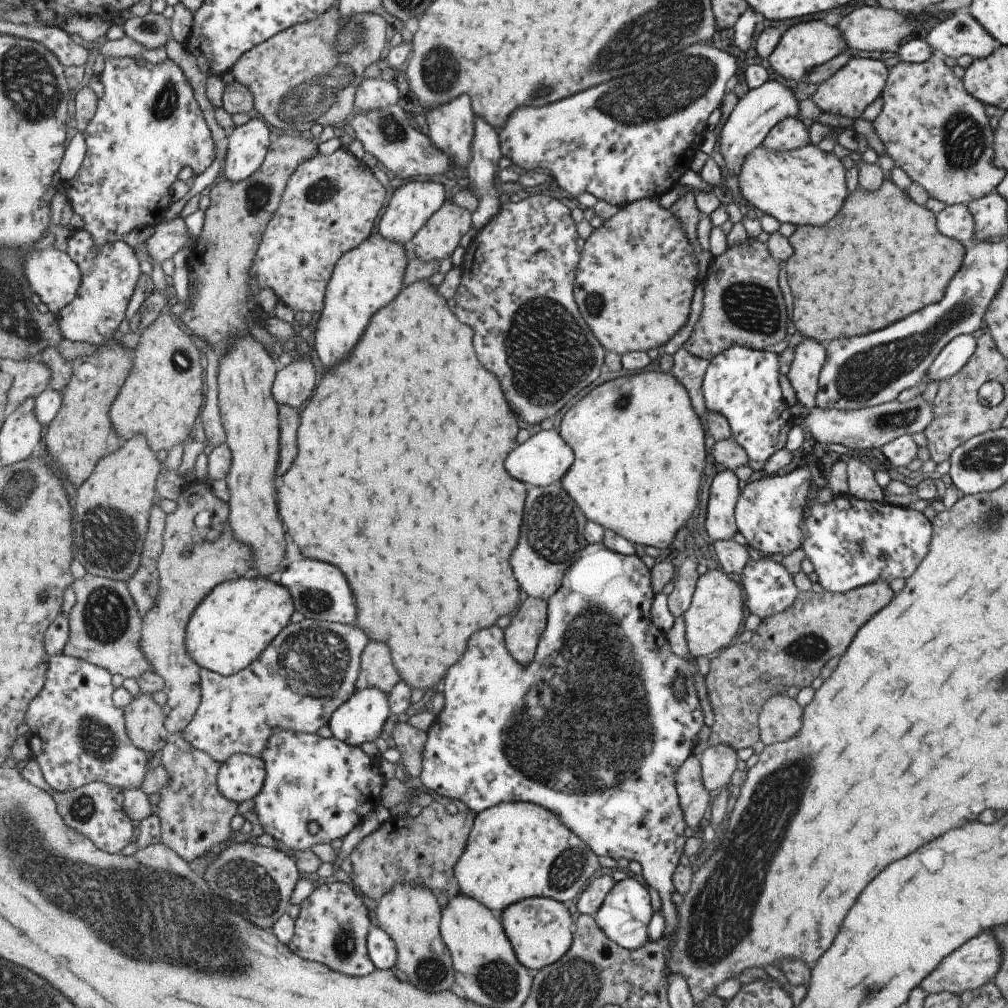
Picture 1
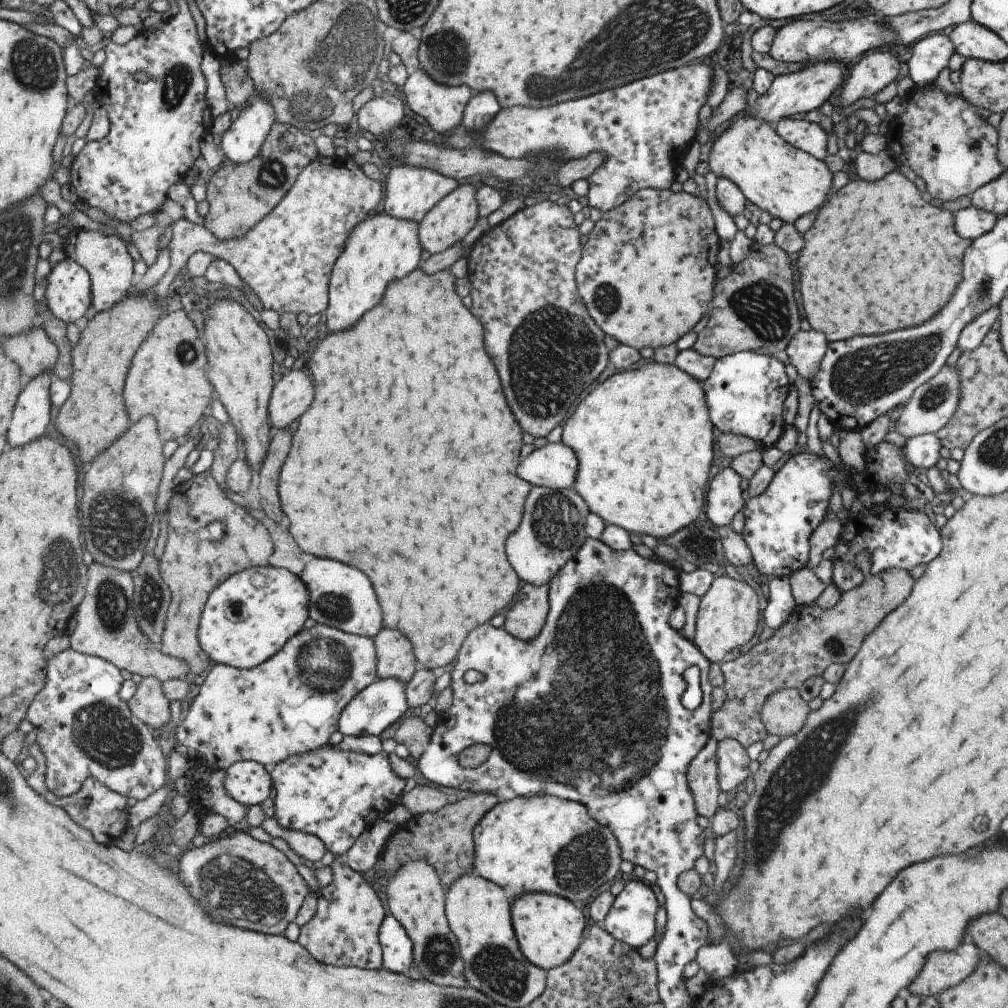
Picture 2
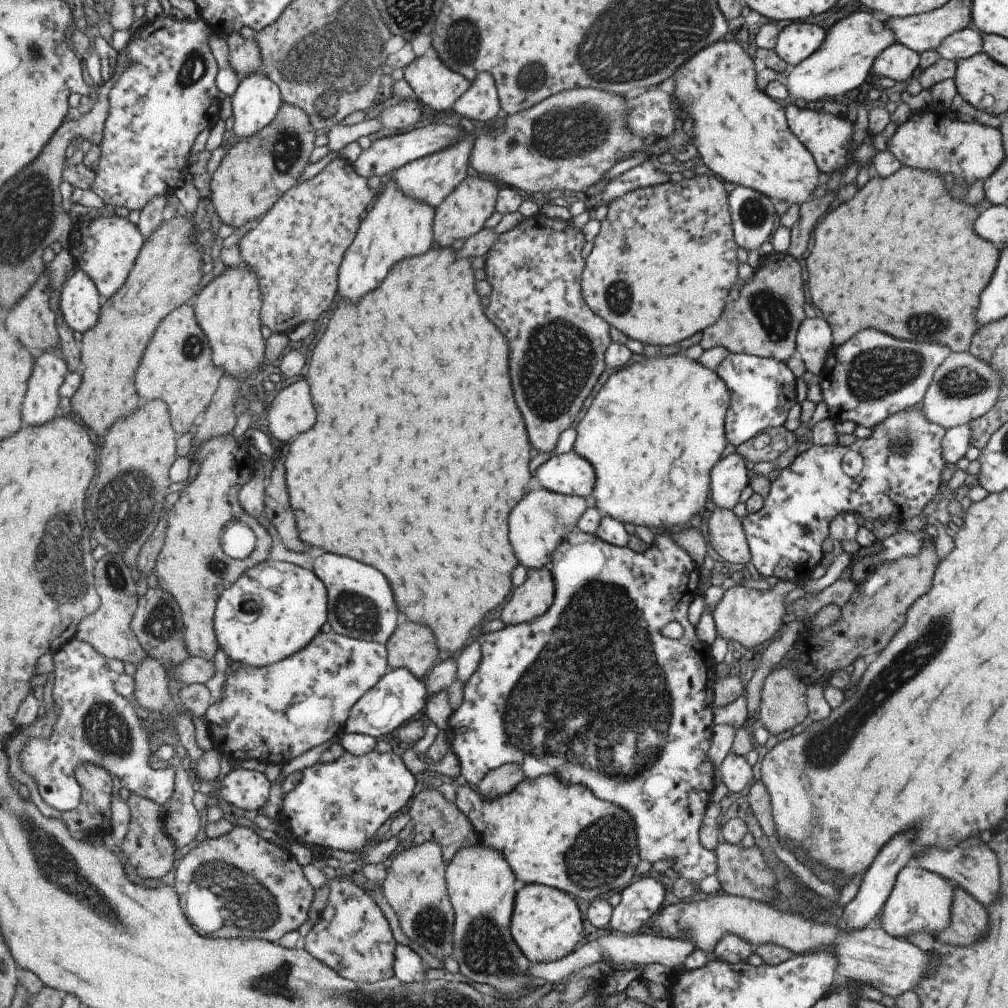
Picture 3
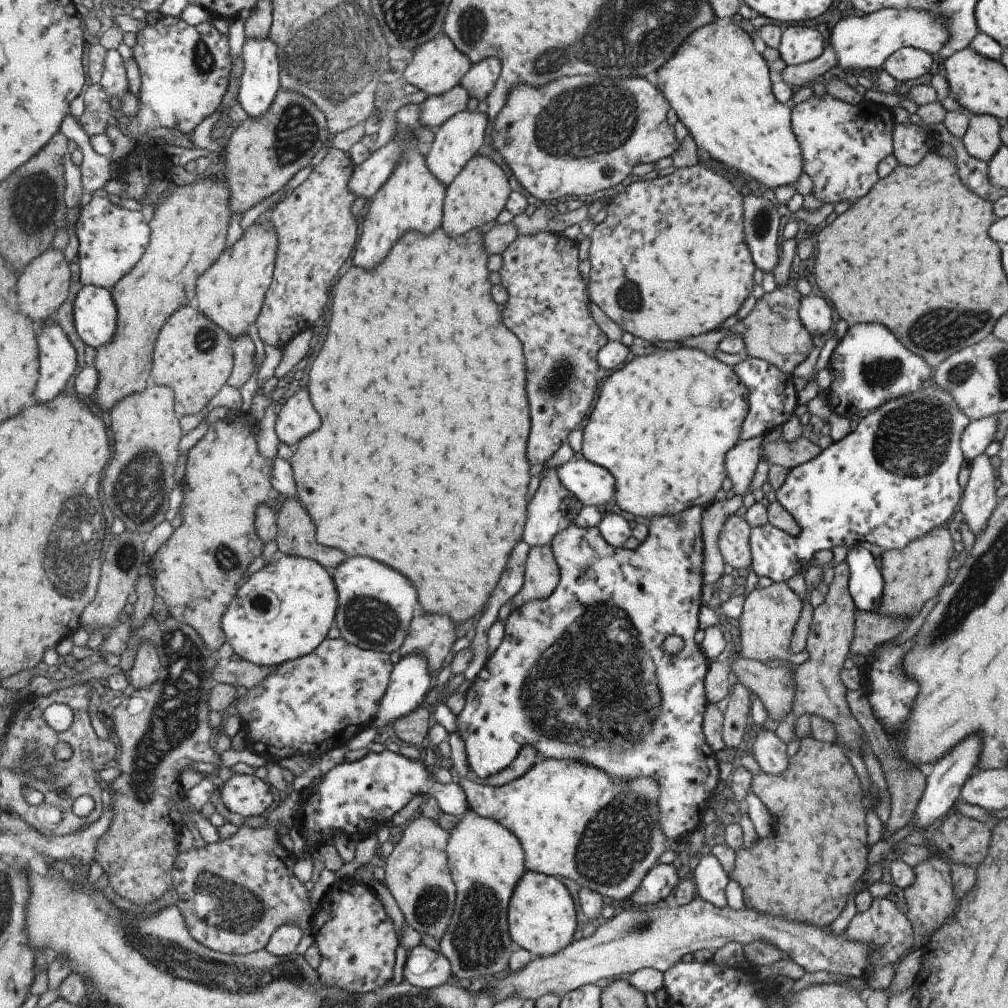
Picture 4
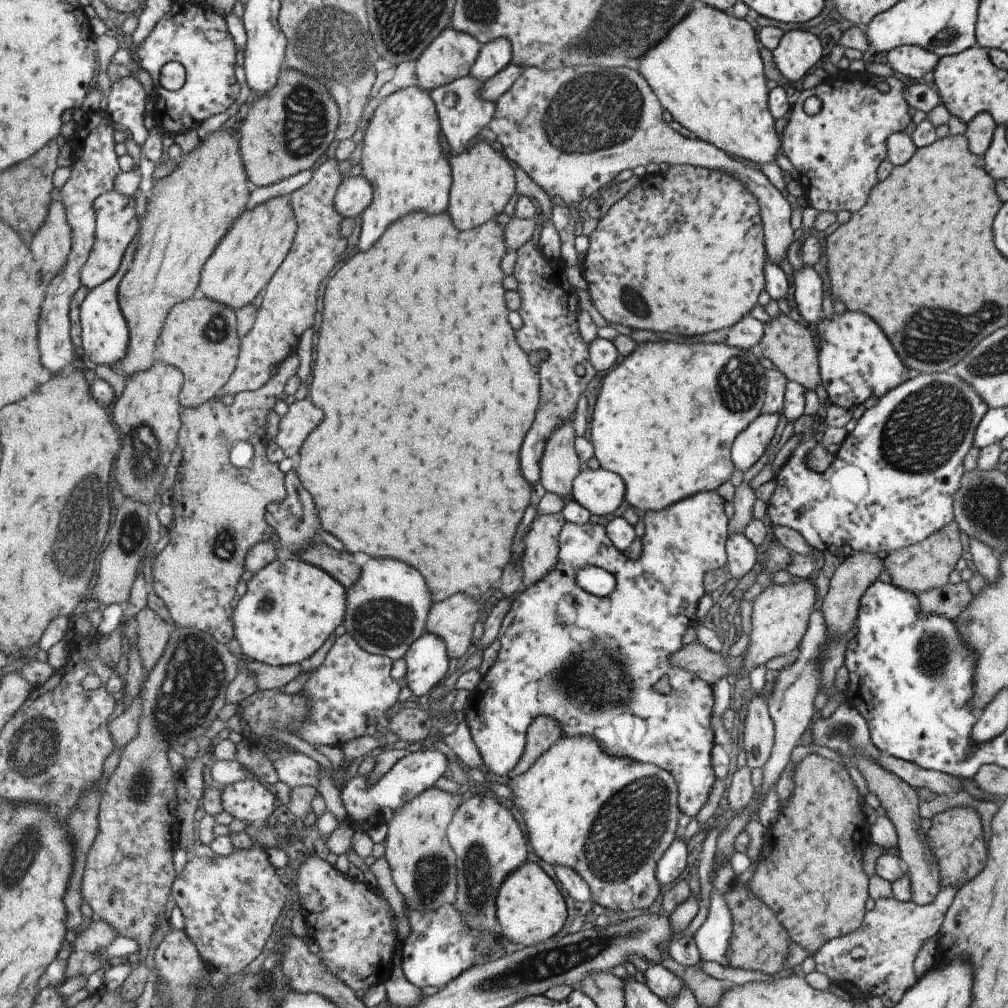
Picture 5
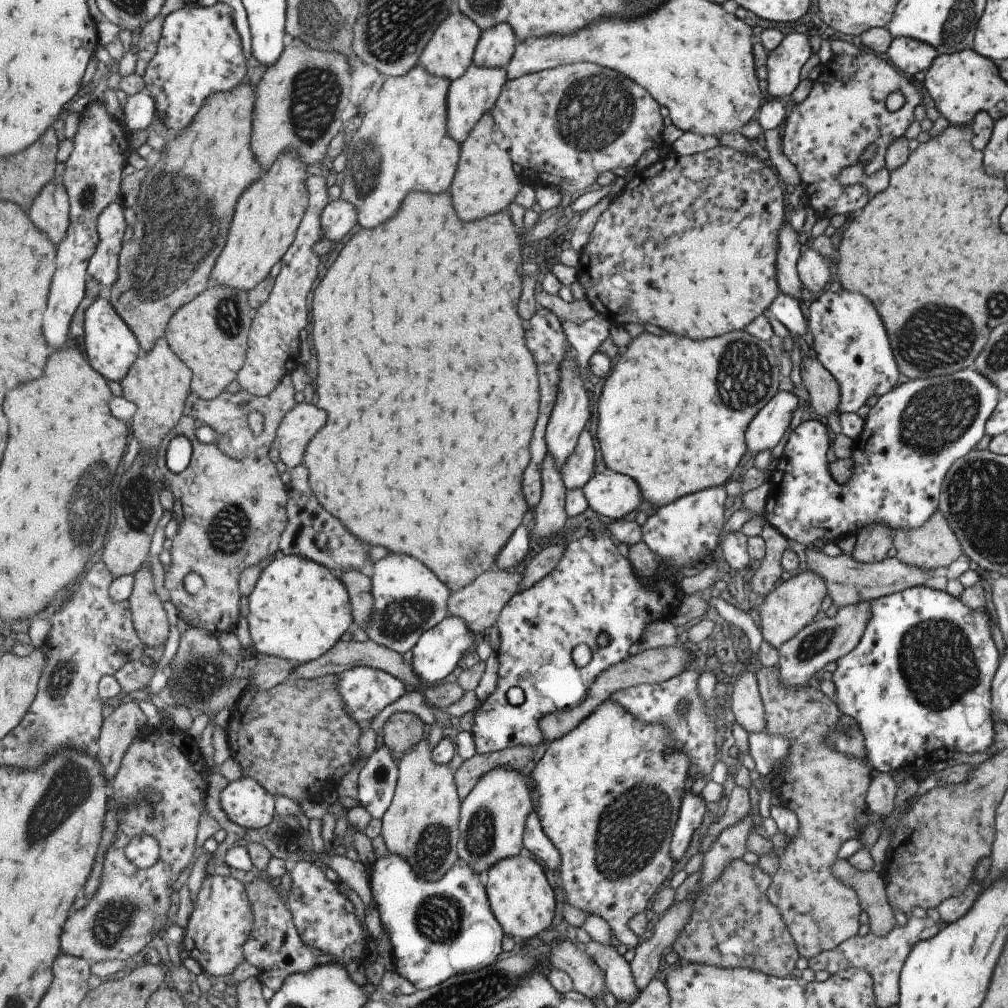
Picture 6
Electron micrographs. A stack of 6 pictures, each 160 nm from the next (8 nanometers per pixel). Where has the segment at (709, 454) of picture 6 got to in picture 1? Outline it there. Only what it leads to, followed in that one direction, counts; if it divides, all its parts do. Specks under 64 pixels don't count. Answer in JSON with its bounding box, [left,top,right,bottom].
[557,370,707,551]

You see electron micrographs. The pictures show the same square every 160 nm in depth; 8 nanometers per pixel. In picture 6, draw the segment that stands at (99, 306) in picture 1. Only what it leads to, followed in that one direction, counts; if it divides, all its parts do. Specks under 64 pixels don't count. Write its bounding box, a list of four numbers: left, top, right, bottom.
[88,201,127,286]

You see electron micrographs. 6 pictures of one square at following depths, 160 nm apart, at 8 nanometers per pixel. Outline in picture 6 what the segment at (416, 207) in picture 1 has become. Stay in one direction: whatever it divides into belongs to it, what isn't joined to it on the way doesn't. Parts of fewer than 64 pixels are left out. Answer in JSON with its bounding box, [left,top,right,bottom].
[446,63,507,143]

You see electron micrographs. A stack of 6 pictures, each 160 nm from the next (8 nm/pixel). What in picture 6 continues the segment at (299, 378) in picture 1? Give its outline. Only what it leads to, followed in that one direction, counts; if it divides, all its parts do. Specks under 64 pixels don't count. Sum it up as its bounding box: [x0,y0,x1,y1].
[277,404,327,470]

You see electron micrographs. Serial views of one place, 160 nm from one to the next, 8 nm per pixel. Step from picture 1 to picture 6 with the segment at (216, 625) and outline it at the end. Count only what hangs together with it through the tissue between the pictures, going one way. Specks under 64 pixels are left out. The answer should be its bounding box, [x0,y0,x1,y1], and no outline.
[248,555,355,665]

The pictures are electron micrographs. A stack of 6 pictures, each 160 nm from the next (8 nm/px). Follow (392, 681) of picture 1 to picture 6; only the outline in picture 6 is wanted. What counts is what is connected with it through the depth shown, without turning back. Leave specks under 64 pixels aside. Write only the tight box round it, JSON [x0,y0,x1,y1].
[448,566,522,637]

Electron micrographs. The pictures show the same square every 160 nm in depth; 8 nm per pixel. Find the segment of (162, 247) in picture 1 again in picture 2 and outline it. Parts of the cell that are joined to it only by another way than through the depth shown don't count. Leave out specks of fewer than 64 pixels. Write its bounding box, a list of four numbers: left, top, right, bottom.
[152,155,381,320]

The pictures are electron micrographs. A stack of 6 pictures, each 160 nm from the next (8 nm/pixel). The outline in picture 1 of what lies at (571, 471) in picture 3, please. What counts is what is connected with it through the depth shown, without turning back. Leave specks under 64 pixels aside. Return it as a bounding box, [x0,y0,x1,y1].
[505,430,573,487]

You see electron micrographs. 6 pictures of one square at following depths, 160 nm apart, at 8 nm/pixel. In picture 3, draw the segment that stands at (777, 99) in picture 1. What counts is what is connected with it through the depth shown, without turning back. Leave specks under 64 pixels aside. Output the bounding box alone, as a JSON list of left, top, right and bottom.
[783,12,896,104]

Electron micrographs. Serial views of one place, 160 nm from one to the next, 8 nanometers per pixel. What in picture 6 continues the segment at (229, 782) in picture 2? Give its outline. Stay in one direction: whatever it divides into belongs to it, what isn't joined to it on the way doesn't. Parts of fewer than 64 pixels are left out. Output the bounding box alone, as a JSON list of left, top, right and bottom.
[221,776,276,830]

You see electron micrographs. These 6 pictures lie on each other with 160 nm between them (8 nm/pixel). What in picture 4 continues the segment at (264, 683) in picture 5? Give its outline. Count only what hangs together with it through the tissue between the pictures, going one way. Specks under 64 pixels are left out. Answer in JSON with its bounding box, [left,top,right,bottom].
[214,659,278,690]

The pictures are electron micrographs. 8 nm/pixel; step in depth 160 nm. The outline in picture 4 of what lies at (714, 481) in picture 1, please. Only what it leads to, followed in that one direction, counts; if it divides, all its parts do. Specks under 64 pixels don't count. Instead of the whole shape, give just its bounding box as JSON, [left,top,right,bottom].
[724,437,762,494]

